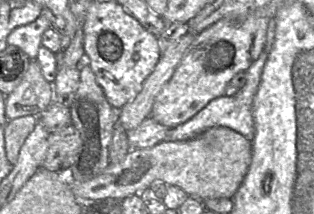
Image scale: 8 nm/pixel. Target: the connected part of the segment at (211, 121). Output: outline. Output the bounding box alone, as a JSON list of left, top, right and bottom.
[164,19,275,141]

